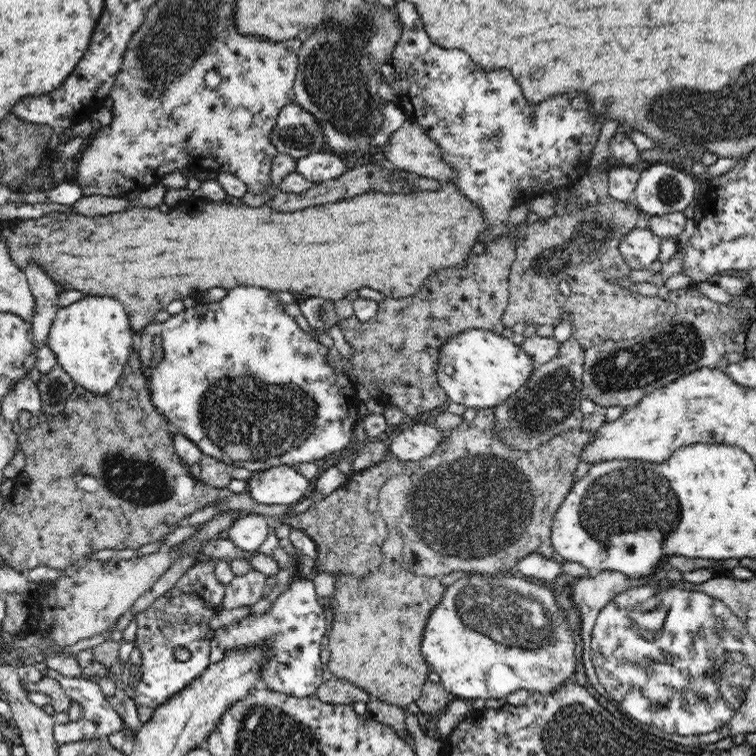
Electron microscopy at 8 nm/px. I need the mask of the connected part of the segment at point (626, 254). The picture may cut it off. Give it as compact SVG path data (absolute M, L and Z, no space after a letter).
M636 228L620 242L620 252L630 268L648 269L658 260L660 240L661 238L650 229Z

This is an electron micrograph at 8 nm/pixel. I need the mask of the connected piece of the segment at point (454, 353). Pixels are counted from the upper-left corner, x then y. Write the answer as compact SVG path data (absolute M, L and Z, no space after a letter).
M476 327L461 330L449 336L439 346L435 363L437 381L440 388L448 395L448 402L464 404L467 408L473 409L492 408L505 401L510 394L515 393L524 384L536 366L518 345L512 343L511 339Z

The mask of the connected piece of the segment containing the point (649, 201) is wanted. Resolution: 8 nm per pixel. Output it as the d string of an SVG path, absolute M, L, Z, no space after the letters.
M653 162L640 173L631 201L643 212L664 216L688 208L694 190L694 180L687 171L678 172L664 162Z

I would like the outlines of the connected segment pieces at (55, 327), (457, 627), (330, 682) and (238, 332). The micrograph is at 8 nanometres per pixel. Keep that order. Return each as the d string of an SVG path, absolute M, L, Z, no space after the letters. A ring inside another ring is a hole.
M82 298L70 306L59 307L56 318L52 322L47 344L52 348L57 358L57 364L73 378L76 384L83 386L86 390L93 392L96 396L108 394L123 376L128 358L132 354L134 344L132 337L134 330L130 326L130 317L124 310L120 300L114 298Z
M497 573L496 575L468 574L446 587L445 593L441 594L440 602L437 602L437 605L430 611L422 631L420 653L422 653L424 661L428 663L430 671L438 675L439 684L459 699L470 701L476 699L505 700L512 692L522 690L522 688L526 688L529 692L538 691L541 694L552 694L551 692L562 686L568 680L568 676L574 672L574 666L576 666L576 626L572 626L572 610L568 610L568 606L557 606L554 602L554 596L550 594L550 590L540 588L538 584L532 584L532 580L514 573Z
M326 679L313 692L318 701L334 705L352 705L355 702L368 702L370 694L343 679Z
M240 286L232 288L226 297L219 302L203 302L194 309L184 309L179 314L172 315L165 322L151 323L141 330L141 341L137 350L141 371L145 378L150 400L153 407L161 414L170 428L174 427L182 437L194 443L202 452L229 467L247 468L249 471L264 471L280 465L314 462L336 450L346 448L354 434L354 429L360 421L358 407L362 400L358 399L356 381L352 377L341 376L330 365L329 349L318 341L314 341L302 330L300 324L286 311L285 304L275 291L258 288L258 286ZM161 334L164 346L164 357L158 366L150 366L152 362L152 337Z

